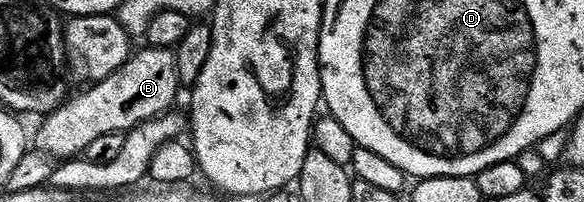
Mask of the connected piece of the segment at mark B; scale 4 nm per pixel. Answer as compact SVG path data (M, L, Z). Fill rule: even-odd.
M144 47L141 53L140 50L133 52L128 61L122 67L118 67L118 71L114 71L114 75L110 75L104 81L97 81L91 87L85 89L88 90L85 93L78 94L73 101L72 98L65 100L60 108L47 114L41 120L44 122L41 123L36 137L34 133L35 148L57 162L76 159L87 154L90 143L94 143L94 139L99 139L102 135L110 135L111 133L127 134L129 131L138 128L142 123L153 121L155 117L162 117L169 112L175 106L172 104L176 101L176 92L181 92L182 89L175 52L170 49Z

